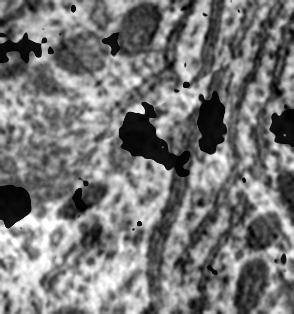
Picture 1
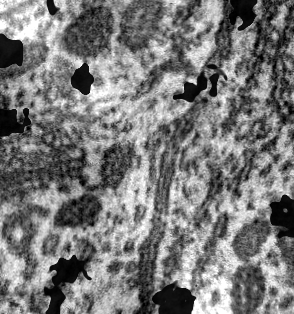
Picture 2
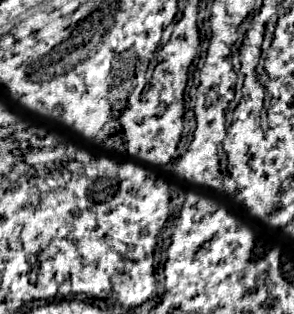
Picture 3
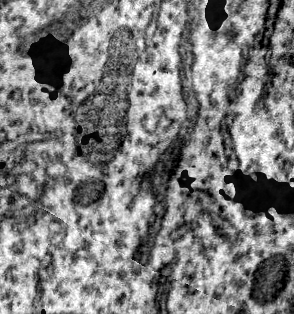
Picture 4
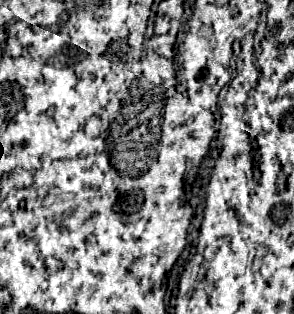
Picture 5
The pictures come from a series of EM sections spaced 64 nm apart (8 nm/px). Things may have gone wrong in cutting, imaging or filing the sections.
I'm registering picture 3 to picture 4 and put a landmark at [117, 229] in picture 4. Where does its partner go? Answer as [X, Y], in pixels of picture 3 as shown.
[140, 221]

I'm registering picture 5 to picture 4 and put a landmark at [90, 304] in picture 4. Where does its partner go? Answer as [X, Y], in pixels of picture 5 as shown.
[96, 304]

